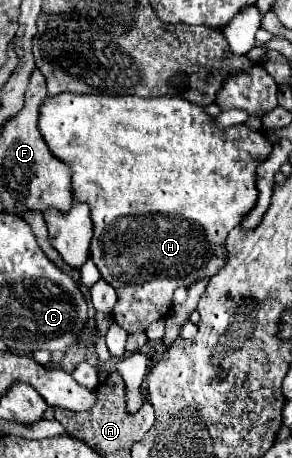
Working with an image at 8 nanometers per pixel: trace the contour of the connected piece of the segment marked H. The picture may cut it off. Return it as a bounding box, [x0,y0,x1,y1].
[38,95,272,333]

